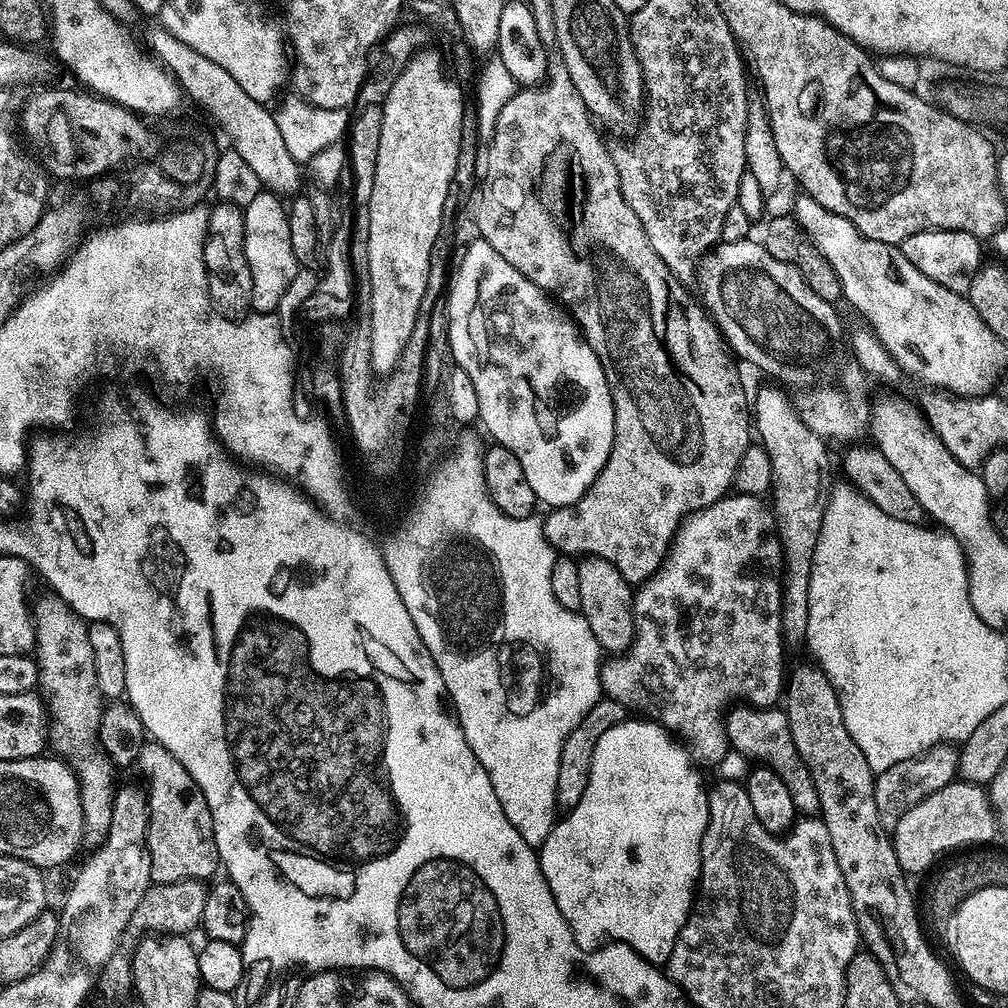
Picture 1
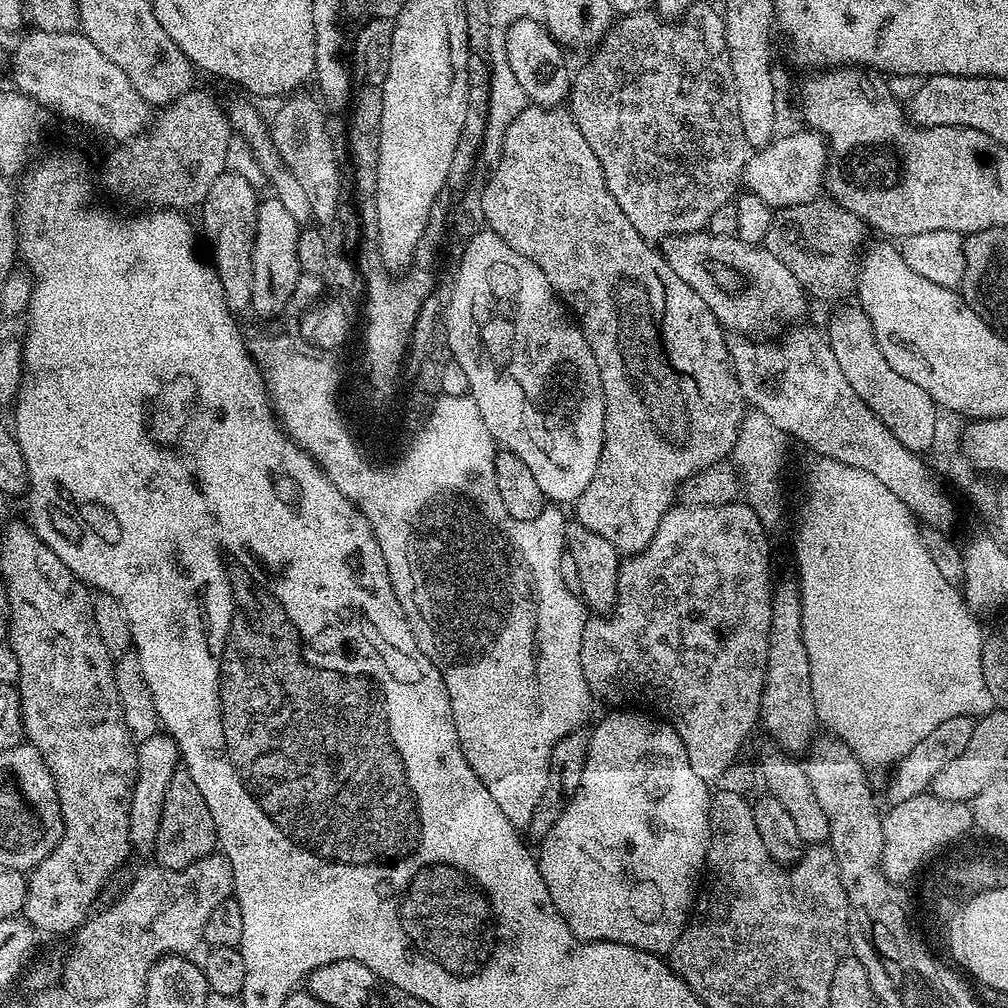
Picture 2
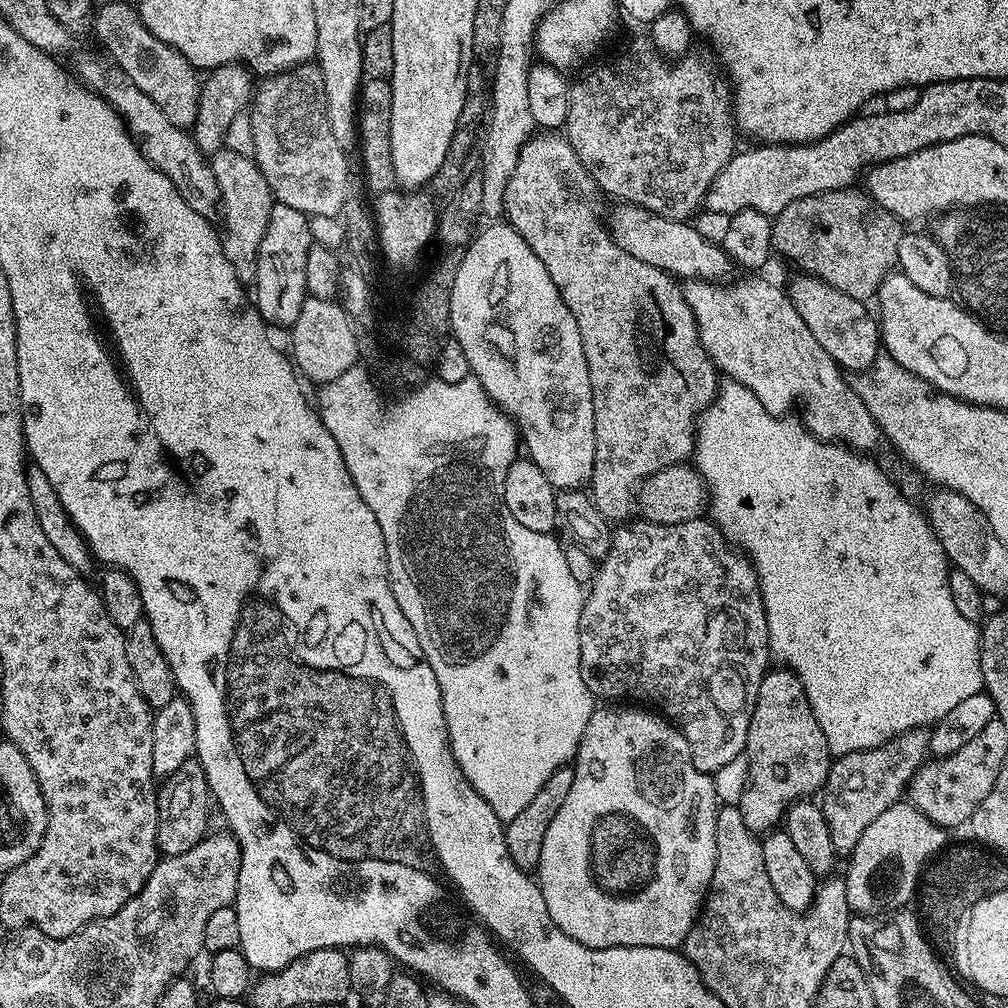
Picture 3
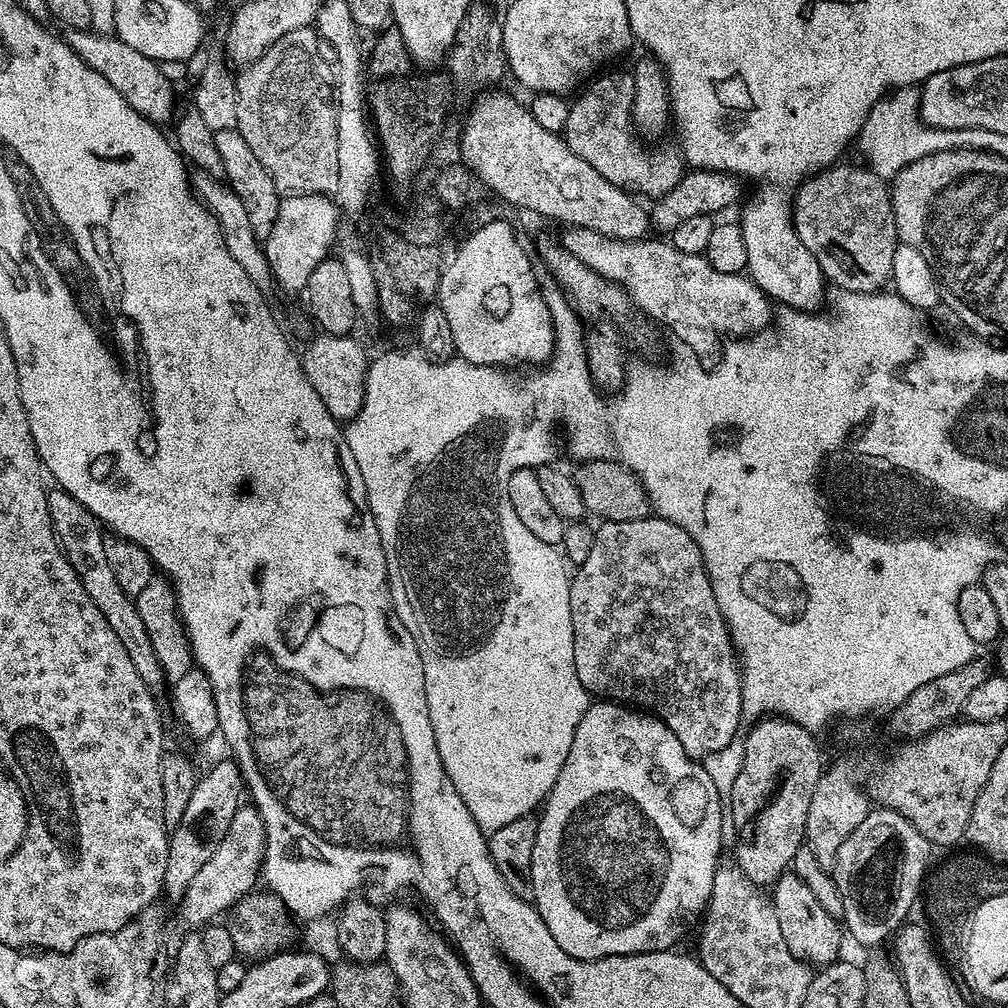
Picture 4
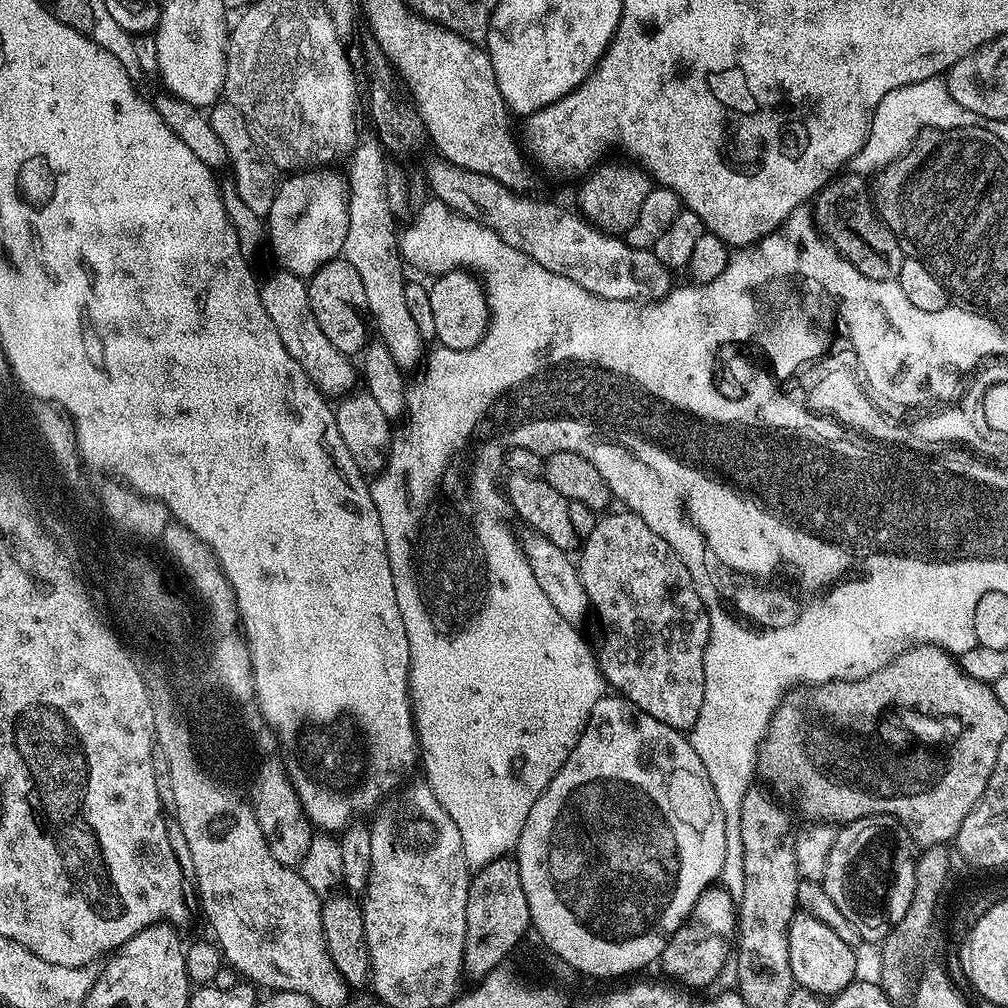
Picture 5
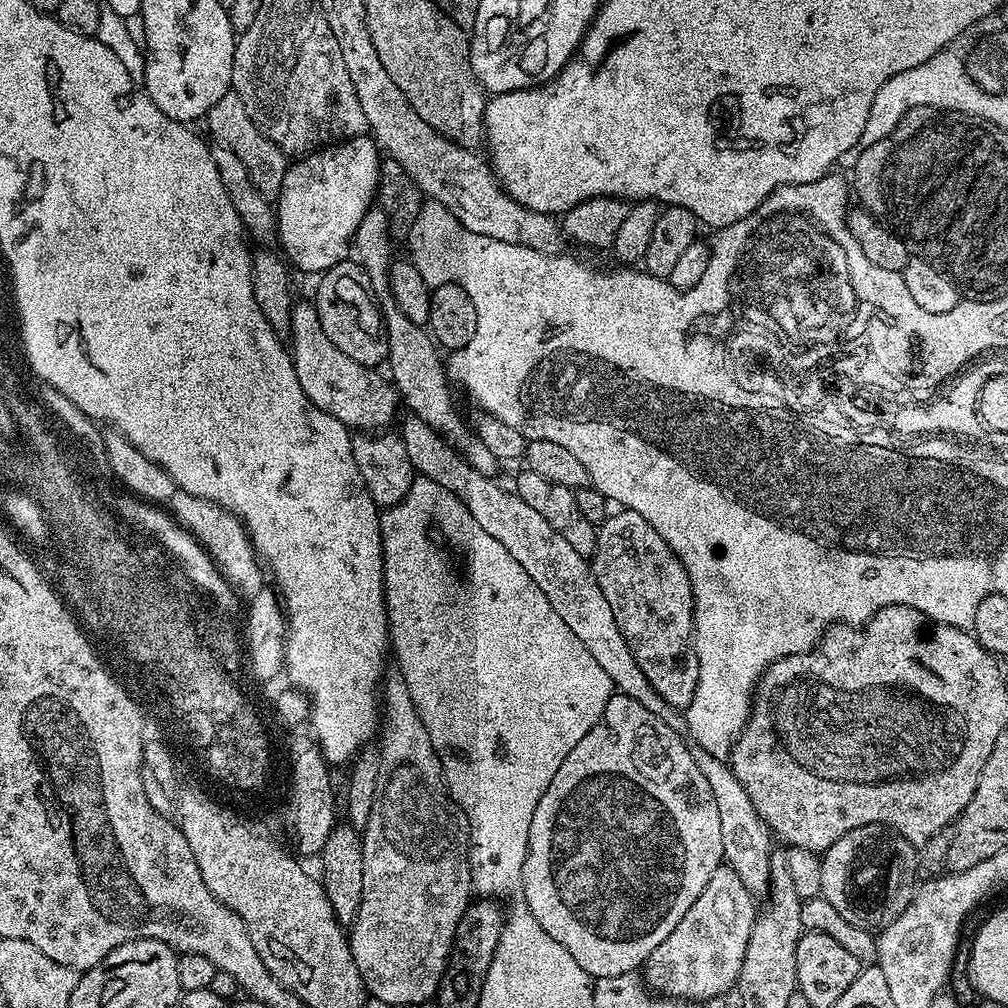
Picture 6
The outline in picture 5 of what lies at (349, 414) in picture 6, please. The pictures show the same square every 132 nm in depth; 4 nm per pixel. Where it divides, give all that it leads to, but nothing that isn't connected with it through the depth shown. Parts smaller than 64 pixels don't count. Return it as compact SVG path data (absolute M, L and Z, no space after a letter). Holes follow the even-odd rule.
M283 270L275 271L265 280L263 277L260 297L262 306L266 306L266 314L270 314L270 322L274 322L274 330L278 330L278 338L282 338L282 346L286 346L286 354L290 354L290 358L294 358L294 362L306 370L308 377L321 392L345 393L353 387L355 378L358 378L357 369L352 369L353 361L340 352L338 346L326 338L326 334L322 334L322 326L318 326L318 318L314 318L314 310L310 306L305 277Z

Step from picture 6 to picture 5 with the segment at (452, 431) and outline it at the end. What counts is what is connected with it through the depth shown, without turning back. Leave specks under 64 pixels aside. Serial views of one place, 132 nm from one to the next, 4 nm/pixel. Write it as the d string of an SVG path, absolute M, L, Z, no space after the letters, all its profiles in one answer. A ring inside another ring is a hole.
M368 134L353 148L347 161L348 229L342 256L350 262L350 266L354 266L354 270L358 270L358 278L362 278L368 314L375 333L376 330L379 333L379 341L385 344L397 366L404 370L408 368L407 364L414 363L416 359L419 361L425 355L426 342L418 330L418 322L414 322L406 307L406 286L409 281L404 277L406 265L400 255L400 238L396 228L398 220L393 216L386 198L390 164L384 158L386 151L383 145L375 135Z

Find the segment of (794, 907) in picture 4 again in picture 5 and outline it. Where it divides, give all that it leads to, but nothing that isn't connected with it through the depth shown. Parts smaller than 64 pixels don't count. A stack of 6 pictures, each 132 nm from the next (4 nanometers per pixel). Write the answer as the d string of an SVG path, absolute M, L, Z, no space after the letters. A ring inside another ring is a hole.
M800 910L793 916L788 931L788 945L792 978L801 988L823 998L834 998L857 979L857 949L842 942L842 938L838 938L838 934L834 934L834 930L826 926L826 922L818 922L818 918L814 918L809 912Z

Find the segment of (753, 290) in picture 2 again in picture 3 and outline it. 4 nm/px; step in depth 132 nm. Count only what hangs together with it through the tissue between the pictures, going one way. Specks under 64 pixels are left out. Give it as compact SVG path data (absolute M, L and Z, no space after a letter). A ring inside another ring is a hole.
M620 202L615 206L617 208L613 210L612 220L610 219L612 237L618 242L618 246L622 246L622 250L634 254L638 262L646 262L678 278L684 276L683 278L713 282L723 281L727 277L724 275L733 271L733 262L723 247L704 240L691 223L659 216L636 204Z

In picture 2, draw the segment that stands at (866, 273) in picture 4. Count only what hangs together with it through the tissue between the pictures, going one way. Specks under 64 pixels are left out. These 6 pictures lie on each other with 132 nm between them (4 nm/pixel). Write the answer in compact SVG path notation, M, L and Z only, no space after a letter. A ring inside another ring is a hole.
M821 198L779 209L770 222L770 230L766 230L763 247L798 278L809 297L840 300L857 291L858 257L866 244L864 232L864 221L853 212L831 198Z

